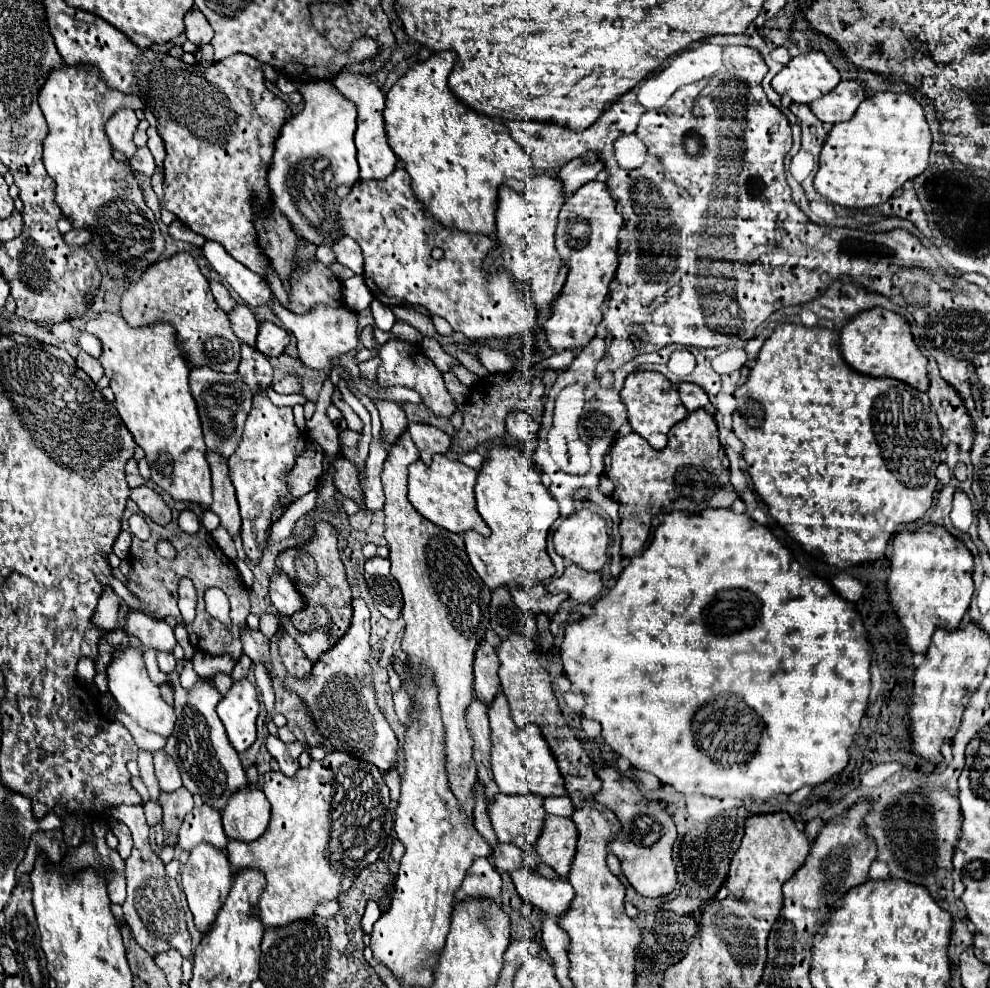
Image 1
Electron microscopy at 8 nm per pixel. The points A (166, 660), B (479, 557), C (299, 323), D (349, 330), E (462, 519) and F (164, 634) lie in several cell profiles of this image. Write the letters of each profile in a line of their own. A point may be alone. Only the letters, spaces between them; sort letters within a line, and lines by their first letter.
A
B
C D
E
F

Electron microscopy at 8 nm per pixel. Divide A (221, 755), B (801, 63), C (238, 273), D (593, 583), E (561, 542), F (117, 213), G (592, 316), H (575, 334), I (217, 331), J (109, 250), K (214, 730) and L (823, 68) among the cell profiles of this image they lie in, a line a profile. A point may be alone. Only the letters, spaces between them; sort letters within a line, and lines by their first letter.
A K
B L
C
D
E
F J
G H
I

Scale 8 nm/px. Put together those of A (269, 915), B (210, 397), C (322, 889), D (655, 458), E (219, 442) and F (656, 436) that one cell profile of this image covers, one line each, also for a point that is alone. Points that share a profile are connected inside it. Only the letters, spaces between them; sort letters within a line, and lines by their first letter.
A C
B E
D
F

